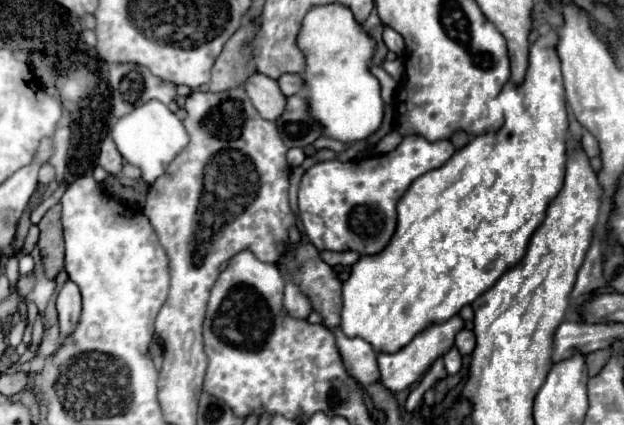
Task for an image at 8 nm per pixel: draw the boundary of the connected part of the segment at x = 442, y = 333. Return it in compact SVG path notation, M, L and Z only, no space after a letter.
M455 314L453 318L441 322L441 324L431 324L429 328L425 328L423 332L419 332L405 348L401 348L395 354L387 354L387 352L379 352L377 360L379 360L379 382L389 388L391 392L401 392L405 388L409 388L419 376L421 372L427 372L431 368L431 364L447 354L447 350L451 350L451 346L455 344L455 334L459 330L463 330L465 322L459 314Z

